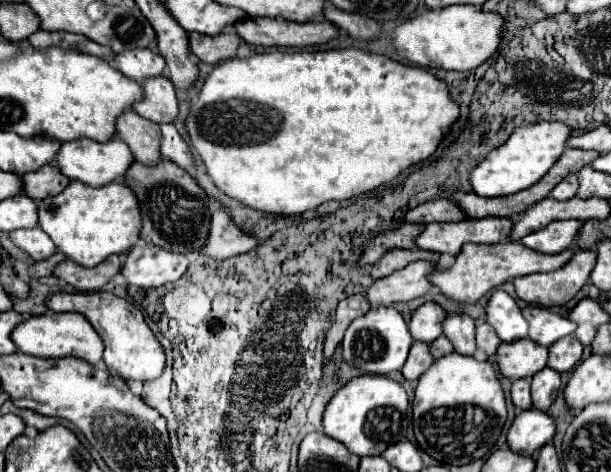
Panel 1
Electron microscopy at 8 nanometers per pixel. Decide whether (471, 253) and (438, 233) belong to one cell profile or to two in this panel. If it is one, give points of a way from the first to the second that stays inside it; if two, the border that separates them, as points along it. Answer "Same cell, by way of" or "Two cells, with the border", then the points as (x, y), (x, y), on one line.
Two cells, with the border (456, 257), (462, 251), (462, 248), (467, 243), (496, 245), (498, 244), (498, 242), (505, 242), (509, 239)

